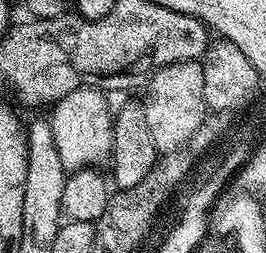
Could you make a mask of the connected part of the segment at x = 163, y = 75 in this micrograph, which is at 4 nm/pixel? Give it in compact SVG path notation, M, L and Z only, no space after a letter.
M201 60L165 64L156 69L148 80L149 89L143 95L143 107L147 110L147 127L151 130L151 138L158 153L177 151L195 134L207 115Z

